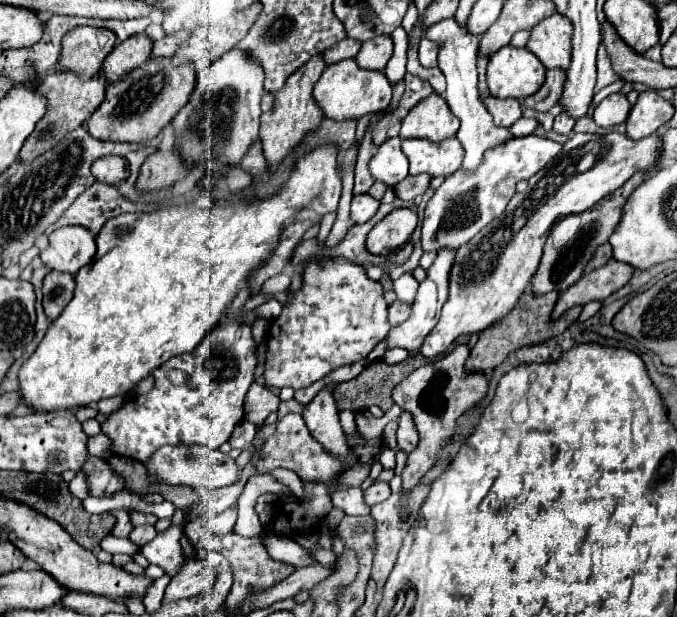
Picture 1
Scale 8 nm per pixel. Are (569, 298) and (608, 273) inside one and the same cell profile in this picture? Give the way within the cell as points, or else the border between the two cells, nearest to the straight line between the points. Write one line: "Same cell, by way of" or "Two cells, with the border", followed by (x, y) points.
Same cell, by way of (595, 291)

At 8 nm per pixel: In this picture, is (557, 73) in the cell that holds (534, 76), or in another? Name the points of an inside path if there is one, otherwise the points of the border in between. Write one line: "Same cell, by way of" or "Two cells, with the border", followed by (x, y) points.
Two cells, with the border (522, 101), (525, 98), (528, 98), (529, 96), (535, 94), (535, 92), (538, 92), (539, 88), (543, 86), (546, 80), (547, 69)

